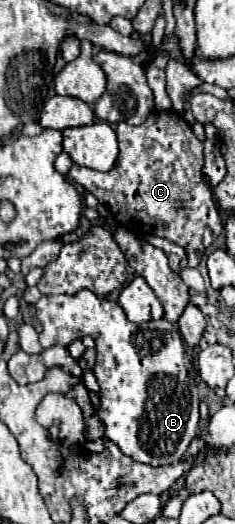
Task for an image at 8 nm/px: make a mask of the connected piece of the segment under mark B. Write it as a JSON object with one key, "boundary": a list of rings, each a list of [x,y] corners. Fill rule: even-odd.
{"boundary":[[[81,290],[75,296],[43,296],[37,304],[37,318],[43,324],[43,332],[39,334],[39,342],[44,349],[55,344],[65,346],[65,342],[73,342],[83,336],[95,338],[97,360],[93,372],[99,380],[100,408],[99,418],[105,424],[105,438],[115,442],[123,454],[133,458],[135,462],[143,462],[149,466],[165,466],[175,464],[183,458],[189,442],[197,436],[199,426],[199,398],[197,386],[191,386],[195,380],[193,364],[185,352],[183,340],[179,332],[173,330],[173,324],[161,318],[159,322],[149,320],[147,324],[133,324],[127,320],[125,312],[117,302],[95,296],[91,290]]]}

